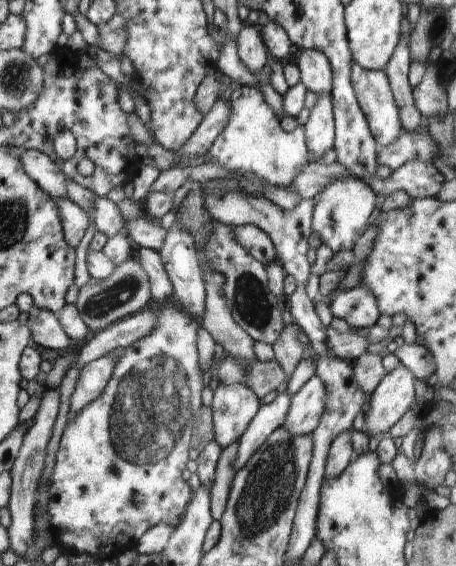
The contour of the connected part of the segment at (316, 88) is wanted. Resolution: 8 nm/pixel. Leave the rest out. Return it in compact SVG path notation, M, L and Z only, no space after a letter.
M316 49L304 50L296 66L299 68L300 82L314 94L330 94L332 90L332 71L327 57Z

